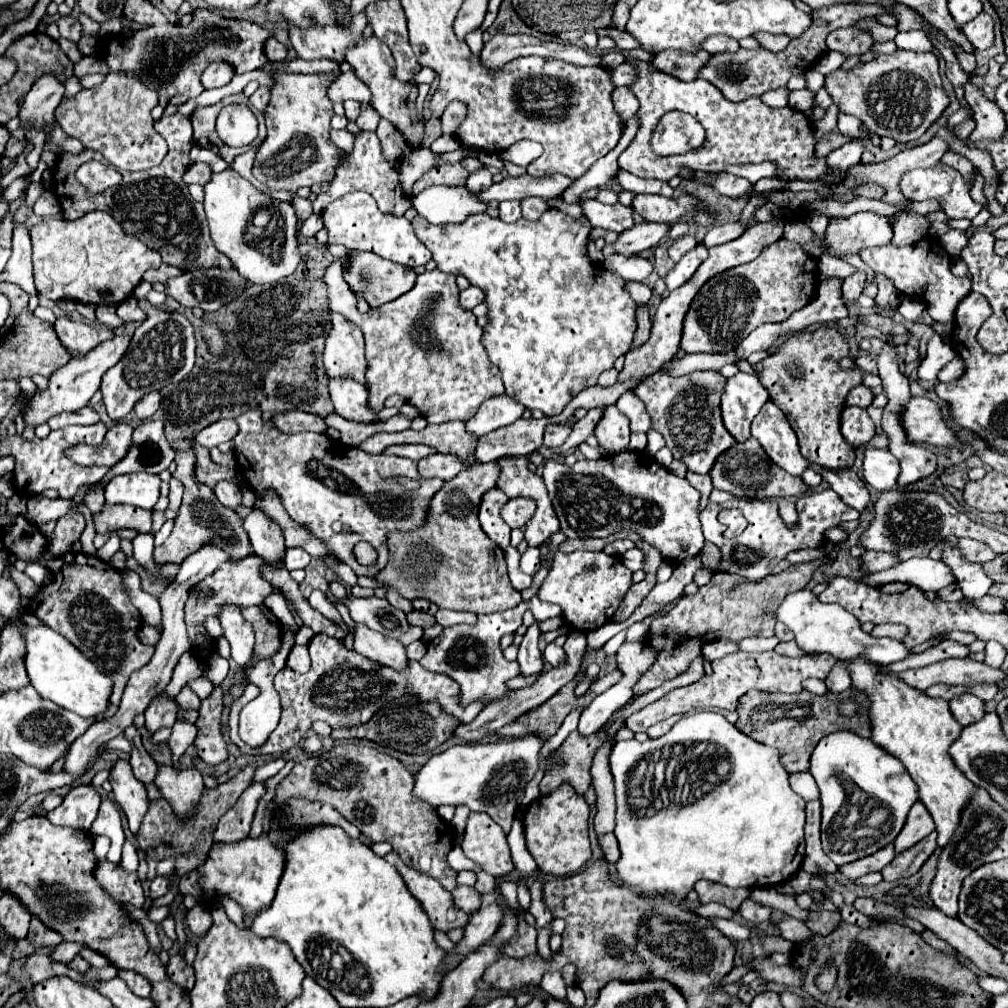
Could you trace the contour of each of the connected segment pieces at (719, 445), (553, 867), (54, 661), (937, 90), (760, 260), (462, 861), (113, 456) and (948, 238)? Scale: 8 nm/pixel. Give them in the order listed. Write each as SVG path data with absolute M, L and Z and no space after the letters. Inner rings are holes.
M695 371L685 377L671 377L667 373L649 375L637 389L637 397L645 403L653 419L653 429L659 431L675 459L681 459L689 471L709 473L717 457L735 445L721 421L721 395L725 377L717 371Z
M561 785L551 795L541 797L539 807L531 805L525 809L523 823L527 849L543 873L563 877L579 871L591 859L587 819L589 819L589 805L569 785Z
M23 621L13 623L15 627L23 629L25 641L27 641L27 673L31 679L31 685L37 689L37 693L43 699L49 699L57 703L59 707L65 707L81 717L97 717L103 715L109 707L109 697L113 693L113 681L101 673L71 641L61 637L51 627L29 627Z
M933 53L879 55L879 61L871 61L871 67L849 69L845 83L833 83L833 77L827 75L825 87L841 113L859 117L879 137L891 137L899 143L919 139L949 105L939 75L939 61ZM893 71L895 77L883 77Z
M775 241L755 261L715 275L699 289L685 315L679 347L685 353L723 353L735 349L757 325L785 321L791 313L805 307L817 283L815 259L793 241Z
M457 845L449 855L447 855L447 863L455 869L455 871L475 871L477 873L477 879L493 879L491 875L487 875L479 865L473 865L473 861L471 859L467 859L465 857L465 853L463 853L463 849Z
M115 423L107 435L105 441L99 447L89 447L89 445L75 445L67 449L67 457L79 465L103 465L103 467L113 467L119 463L125 453L131 447L131 435L133 427L127 423Z
M949 229L949 231L941 237L941 245L943 245L945 251L947 251L951 257L955 257L955 259L959 259L961 249L965 247L967 241L969 241L967 231L957 231L957 229Z

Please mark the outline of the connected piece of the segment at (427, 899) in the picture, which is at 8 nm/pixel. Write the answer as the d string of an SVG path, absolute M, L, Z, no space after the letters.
M395 851L387 853L385 861L395 865L401 871L409 891L423 905L423 909L427 911L427 915L429 915L429 919L431 919L431 923L437 931L447 933L455 927L465 927L467 925L469 915L455 907L451 893L445 891L439 881L435 881L427 873L419 873L419 871L411 869L409 865L405 865Z

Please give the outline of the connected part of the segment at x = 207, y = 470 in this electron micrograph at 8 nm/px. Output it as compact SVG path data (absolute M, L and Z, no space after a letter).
M191 435L189 441L191 441L191 447L193 447L193 451L195 451L195 477L197 477L201 483L205 483L207 487L215 487L215 483L221 481L221 479L237 479L235 467L215 465L215 463L211 461L209 449L205 449L203 445L197 445L195 435Z

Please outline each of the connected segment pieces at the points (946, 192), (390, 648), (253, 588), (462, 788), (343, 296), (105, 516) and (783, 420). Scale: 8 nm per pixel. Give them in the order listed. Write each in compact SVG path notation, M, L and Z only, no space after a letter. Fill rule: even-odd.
M937 165L937 167L931 167L931 169L913 169L913 171L907 171L901 179L901 193L905 195L905 199L909 201L925 201L925 199L937 199L943 207L943 213L947 217L967 217L967 219L973 219L981 209L983 205L975 203L969 195L969 183L961 177L959 171L947 167L947 165Z
M357 625L355 651L391 669L405 669L409 663L405 647L397 639L389 639L377 631L367 629L365 625Z
M251 555L243 561L227 561L225 565L219 565L213 571L213 575L209 575L205 581L201 581L201 585L195 585L193 589L189 589L189 597L185 603L185 625L187 625L191 649L195 655L199 655L201 659L207 659L215 651L215 641L209 637L209 633L205 629L205 619L211 615L217 617L217 613L221 613L221 605L251 607L251 605L261 605L265 601L265 597L271 595L273 585L269 585L269 581L265 581L261 577L261 565L269 565L269 561L265 561L263 557L257 557L257 555ZM199 635L205 635L207 641L199 643L197 641Z
M523 735L515 739L495 739L489 743L455 745L439 755L433 755L417 773L413 795L439 805L467 805L473 813L487 813L497 825L509 833L527 783L539 769L539 751L547 737Z
M335 261L333 265L329 265L323 281L329 287L329 307L331 307L331 311L339 313L347 317L349 321L353 321L355 325L359 325L359 329L365 335L367 361L369 361L369 369L367 369L369 405L371 405L373 411L381 411L385 399L389 395L399 393L419 409L419 413L427 419L427 423L445 423L445 421L455 421L455 419L467 421L469 417L473 417L477 413L479 405L485 399L497 397L497 395L503 393L501 373L489 361L485 347L481 345L483 329L477 325L477 317L471 311L465 311L459 305L459 289L455 285L455 275L443 273L439 269L425 271L423 275L417 277L415 287L411 289L411 291L417 291L415 301L405 295L405 297L399 297L397 301L385 303L379 309L363 313L363 315L357 311L356 307L358 294L352 291L343 279L341 263ZM425 291L429 291L429 311L423 305Z
M105 505L103 513L93 517L97 533L111 533L117 529L135 529L137 533L151 533L151 511L133 505Z
M767 401L767 405L753 419L751 435L763 445L773 463L787 473L801 475L809 467L809 461L805 461L799 453L795 431L791 429L785 413L773 401Z

